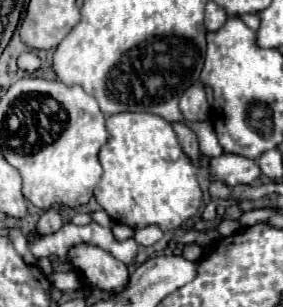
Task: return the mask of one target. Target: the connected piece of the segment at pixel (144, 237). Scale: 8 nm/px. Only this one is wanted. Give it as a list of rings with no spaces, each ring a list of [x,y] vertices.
[[[143,227],[143,229],[137,229],[135,231],[135,241],[137,243],[141,243],[141,245],[153,245],[153,243],[157,243],[161,237],[163,237],[165,233],[159,229],[159,227]]]

